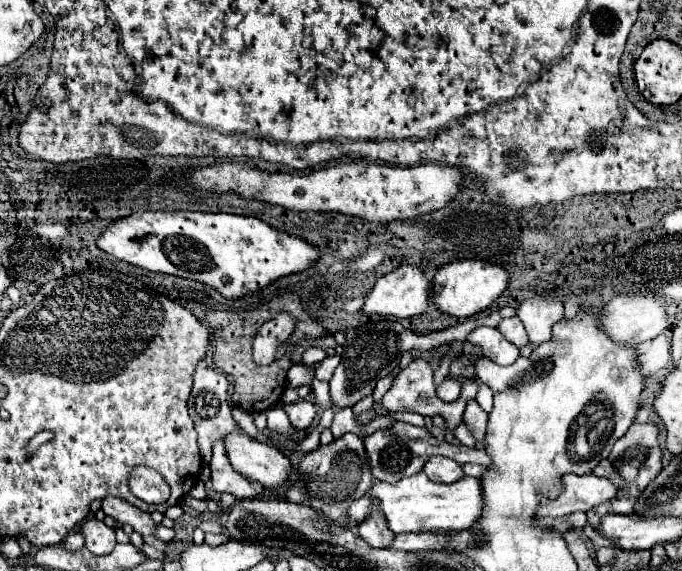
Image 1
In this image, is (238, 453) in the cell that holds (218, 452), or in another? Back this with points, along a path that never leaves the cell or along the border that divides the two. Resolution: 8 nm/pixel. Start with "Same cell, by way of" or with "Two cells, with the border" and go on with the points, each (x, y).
Two cells, with the border (223, 439), (224, 448), (232, 468), (238, 474), (244, 476), (244, 478), (265, 486), (265, 489)

